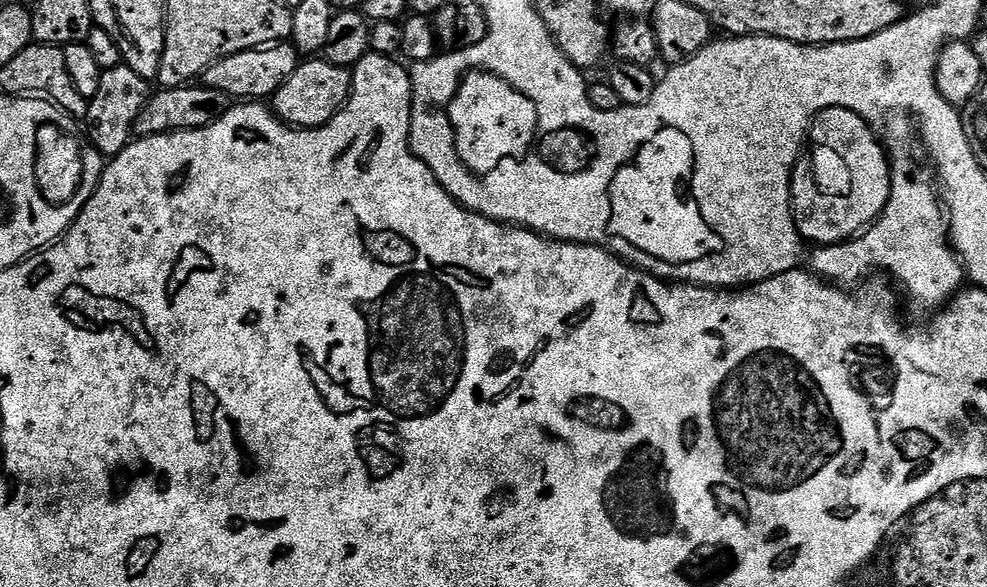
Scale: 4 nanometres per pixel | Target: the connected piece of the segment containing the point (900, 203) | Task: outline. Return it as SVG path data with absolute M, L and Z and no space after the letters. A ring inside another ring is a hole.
M910 133L893 134L892 148L890 144L892 193L880 219L855 240L817 247L810 268L815 275L837 286L859 285L881 268L916 299L922 311L932 314L943 309L965 287L966 273L961 257L950 243L950 224L941 193L937 185L936 188L932 185L933 173L927 163L920 161L918 144L917 148Z

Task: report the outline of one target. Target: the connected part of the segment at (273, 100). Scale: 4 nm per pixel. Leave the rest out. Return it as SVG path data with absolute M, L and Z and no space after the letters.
M323 58L305 59L270 98L270 107L279 120L293 128L321 128L329 124L348 102L352 72Z

